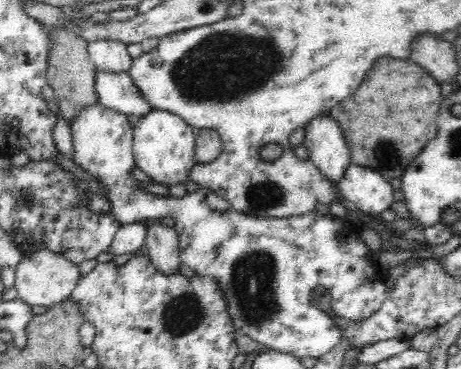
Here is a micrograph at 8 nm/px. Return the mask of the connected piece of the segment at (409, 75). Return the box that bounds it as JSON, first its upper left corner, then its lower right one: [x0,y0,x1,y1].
[330,57,442,179]

